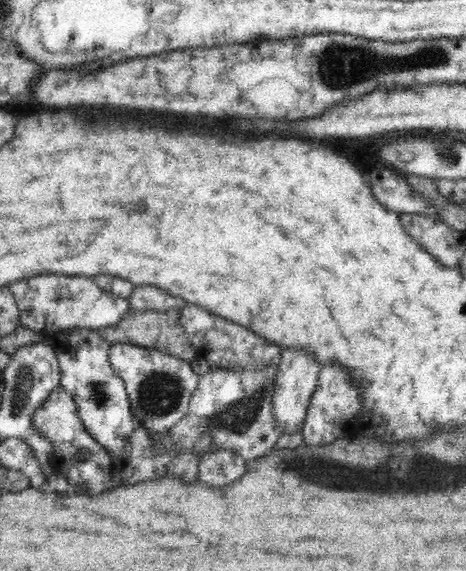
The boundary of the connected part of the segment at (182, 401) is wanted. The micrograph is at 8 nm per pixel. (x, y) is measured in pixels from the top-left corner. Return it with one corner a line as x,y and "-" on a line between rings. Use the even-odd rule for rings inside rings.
123,343
110,347
109,359
112,369
124,381
136,424
143,423
149,432
167,432
187,415
200,379
190,362
153,348

